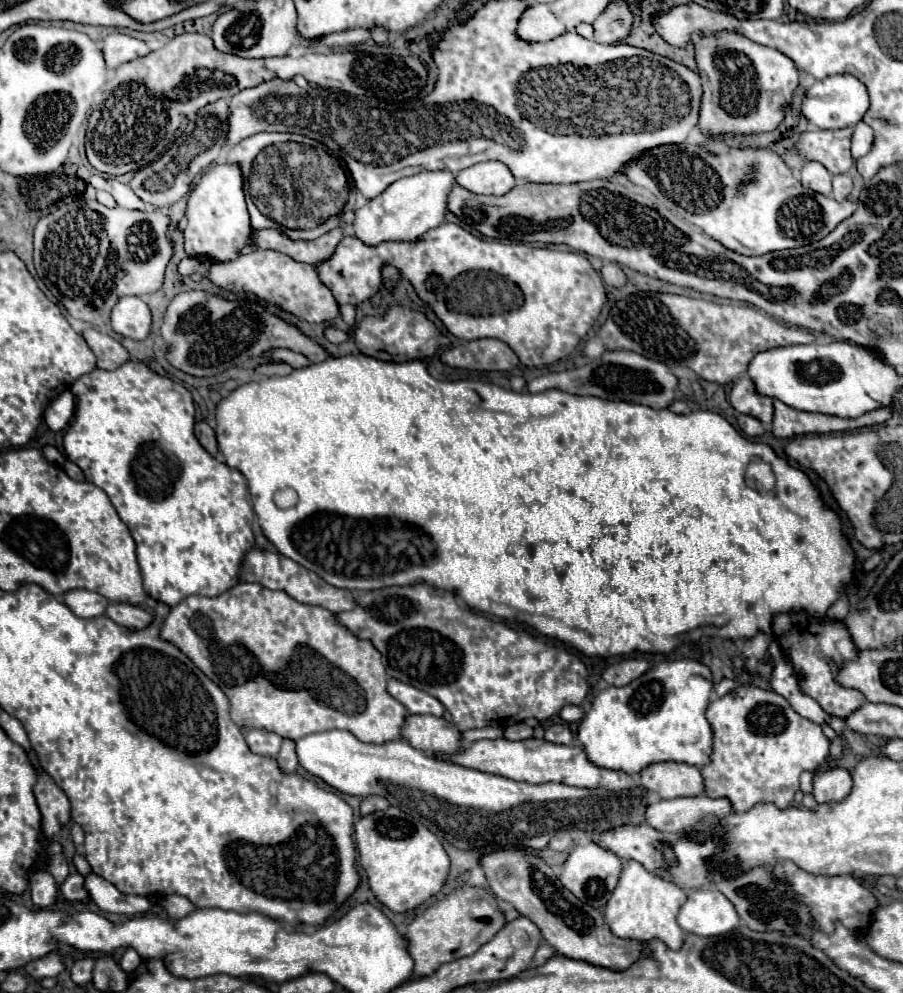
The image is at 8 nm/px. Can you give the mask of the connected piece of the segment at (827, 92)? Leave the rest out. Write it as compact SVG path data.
M845 73L825 77L823 81L815 81L805 93L801 113L809 123L817 125L819 129L843 129L859 123L867 111L867 105L869 105L867 87L859 79Z

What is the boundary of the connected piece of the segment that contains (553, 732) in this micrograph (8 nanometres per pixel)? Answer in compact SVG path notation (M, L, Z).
M557 723L557 725L551 725L545 731L545 741L569 745L569 743L573 743L573 733L571 733L571 729L569 729L567 723Z

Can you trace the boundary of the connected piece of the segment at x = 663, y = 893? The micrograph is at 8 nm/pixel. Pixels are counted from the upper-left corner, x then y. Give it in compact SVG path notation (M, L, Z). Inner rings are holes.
M627 861L621 873L619 885L605 907L605 921L615 937L635 941L663 941L671 949L681 949L687 933L677 925L677 913L685 903L687 895L675 883L649 873L641 863Z

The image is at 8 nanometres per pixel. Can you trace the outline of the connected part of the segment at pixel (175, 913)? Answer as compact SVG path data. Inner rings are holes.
M167 895L163 899L163 907L169 913L169 917L185 917L195 909L195 905L183 895Z

